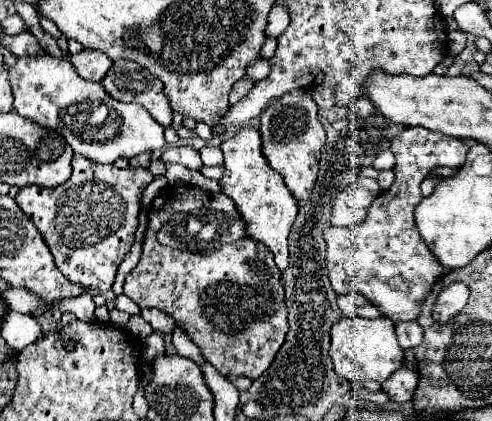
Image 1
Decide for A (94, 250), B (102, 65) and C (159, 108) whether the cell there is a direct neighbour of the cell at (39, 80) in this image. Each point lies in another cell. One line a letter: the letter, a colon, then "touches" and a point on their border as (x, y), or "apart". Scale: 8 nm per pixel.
A: touches (92, 160)
B: touches (80, 75)
C: touches (132, 102)

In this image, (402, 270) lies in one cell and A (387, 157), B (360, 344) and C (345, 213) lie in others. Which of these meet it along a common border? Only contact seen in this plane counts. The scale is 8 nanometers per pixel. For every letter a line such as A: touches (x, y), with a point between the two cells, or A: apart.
A: touches (394, 157)
B: touches (388, 318)
C: touches (353, 223)

